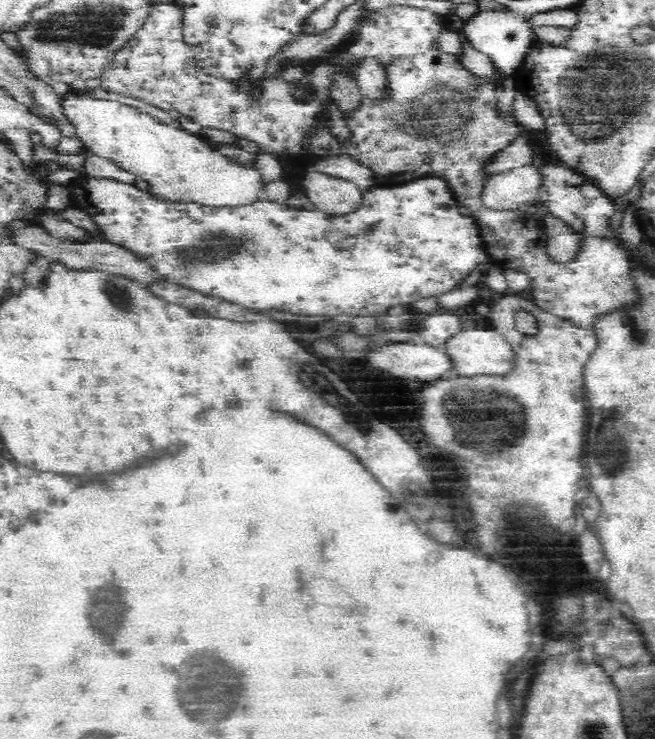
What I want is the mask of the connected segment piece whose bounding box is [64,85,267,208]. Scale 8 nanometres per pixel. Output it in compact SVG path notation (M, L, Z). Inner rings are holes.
M89 85L70 87L68 98L64 102L64 114L77 131L74 151L110 160L118 168L130 172L142 188L148 188L146 192L154 200L174 204L198 204L208 208L234 208L258 202L267 184L254 165L236 163L220 155L210 146L207 136L197 129L162 117L138 104L98 94Z

